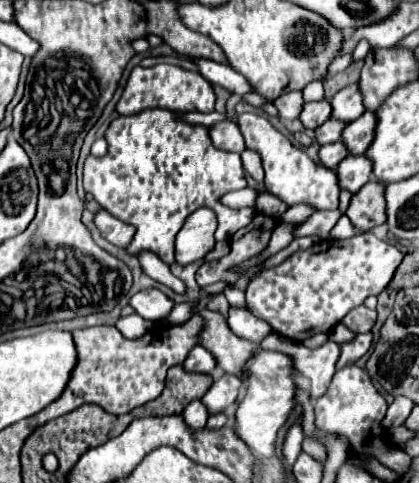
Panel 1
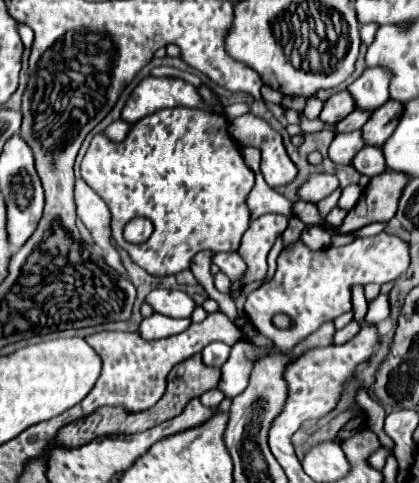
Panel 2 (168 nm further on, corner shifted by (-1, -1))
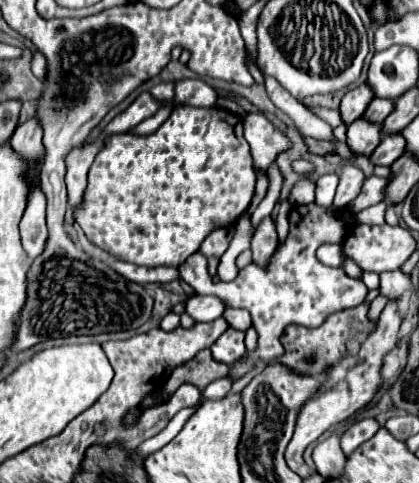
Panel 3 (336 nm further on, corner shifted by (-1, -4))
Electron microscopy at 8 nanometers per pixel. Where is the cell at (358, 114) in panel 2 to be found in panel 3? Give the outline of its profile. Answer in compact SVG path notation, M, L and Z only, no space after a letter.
M374 97L372 103L368 105L364 117L368 117L370 121L384 121L392 111L394 111L394 99Z

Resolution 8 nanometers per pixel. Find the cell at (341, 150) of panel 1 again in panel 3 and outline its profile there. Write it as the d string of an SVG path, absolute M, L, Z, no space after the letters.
M364 117L348 125L348 147L354 153L368 155L372 149L378 147L382 139L382 123L372 123Z

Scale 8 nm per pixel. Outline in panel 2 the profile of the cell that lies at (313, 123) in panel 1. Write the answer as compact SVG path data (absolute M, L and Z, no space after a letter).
M344 90L344 92L332 94L332 96L324 102L324 108L322 108L318 120L322 120L324 124L336 124L336 122L340 122L340 118L348 116L352 110L354 110L352 96Z

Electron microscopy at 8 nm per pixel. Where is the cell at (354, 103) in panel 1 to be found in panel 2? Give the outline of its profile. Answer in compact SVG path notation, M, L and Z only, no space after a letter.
M366 68L366 72L348 86L350 96L358 110L374 112L384 102L388 102L388 70L380 68Z

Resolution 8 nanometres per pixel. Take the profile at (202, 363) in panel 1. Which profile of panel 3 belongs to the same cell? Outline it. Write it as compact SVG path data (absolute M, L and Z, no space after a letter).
M228 327L218 337L218 341L210 347L210 351L212 351L212 355L218 361L222 361L226 365L236 363L246 353L246 347L244 347L244 331L238 331L238 329Z

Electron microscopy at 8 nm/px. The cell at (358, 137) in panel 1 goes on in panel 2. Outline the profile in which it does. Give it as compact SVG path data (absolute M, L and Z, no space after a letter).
M388 100L384 106L374 110L366 126L362 128L366 146L382 146L390 138L392 130L396 128L396 122L400 120L400 110L402 110L402 102L392 102L392 100Z

